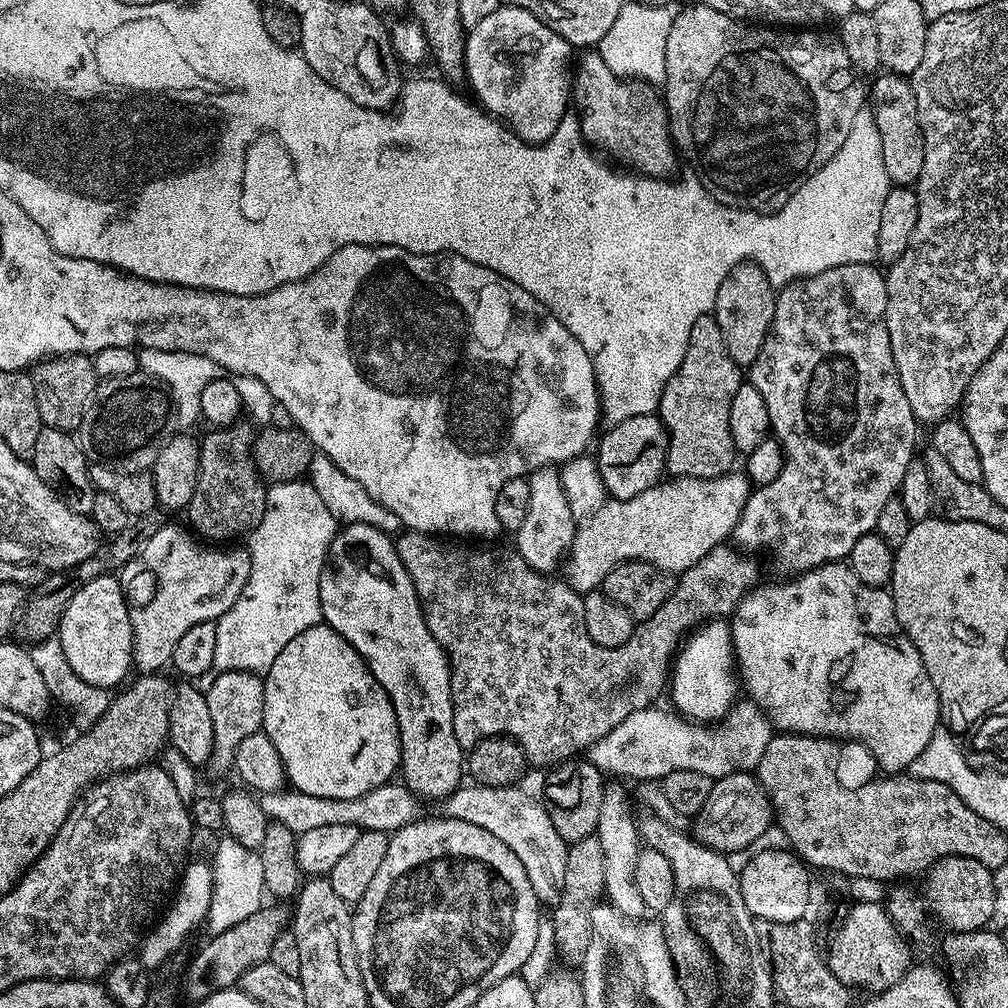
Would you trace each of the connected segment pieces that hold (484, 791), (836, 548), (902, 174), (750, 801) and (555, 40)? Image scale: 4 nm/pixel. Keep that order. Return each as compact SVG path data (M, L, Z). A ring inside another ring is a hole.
M473 783L472 788L461 786L452 793L450 803L457 817L474 826L482 826L490 830L494 838L498 838L522 862L522 870L526 870L526 878L530 878L530 886L534 886L536 899L541 902L555 901L564 888L566 878L566 858L569 841L554 830L554 822L550 822L550 814L543 799L523 792L520 786L506 788L488 788L484 784Z
M875 263L834 266L830 270L822 270L822 274L805 276L791 284L783 285L776 297L772 330L768 333L758 358L754 358L746 372L747 379L756 387L758 394L762 394L766 402L766 410L770 413L771 435L784 447L784 466L782 474L778 474L774 482L759 485L749 495L731 539L737 540L741 544L739 545L741 549L773 548L780 555L781 562L788 568L807 570L817 564L840 562L851 557L854 542L858 542L858 538L875 533L882 508L899 493L900 483L906 474L906 466L910 466L914 459L915 452L912 451L916 448L918 421L910 410L910 402L906 402L906 394L902 390L898 370L894 366L894 354L890 350L890 330L886 330L888 281L885 273L879 270L881 271Z
M884 74L876 88L876 96L880 101L877 102L876 108L874 107L874 115L882 138L882 160L886 162L889 181L896 186L915 185L917 178L922 174L924 139L911 83L905 77Z
M735 772L715 781L706 806L691 821L691 835L707 848L727 854L740 851L757 841L774 824L774 809L759 780L750 772Z
M501 6L495 8L490 14L486 14L486 18L482 18L482 22L478 22L473 28L467 29L464 42L464 75L466 77L466 84L469 84L476 91L477 98L481 100L479 103L495 119L511 128L521 140L526 141L527 144L544 144L558 130L562 118L569 115L570 112L570 101L574 96L574 56L572 60L572 52L574 53L573 45L567 44L557 32L549 32L543 20L534 14L530 14L530 10Z

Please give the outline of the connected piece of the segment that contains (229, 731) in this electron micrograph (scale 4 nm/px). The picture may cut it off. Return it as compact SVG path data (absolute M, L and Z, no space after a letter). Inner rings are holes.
M220 672L213 675L211 680L212 685L206 688L214 730L210 768L224 772L235 765L238 746L242 746L243 740L263 729L264 681L255 672Z

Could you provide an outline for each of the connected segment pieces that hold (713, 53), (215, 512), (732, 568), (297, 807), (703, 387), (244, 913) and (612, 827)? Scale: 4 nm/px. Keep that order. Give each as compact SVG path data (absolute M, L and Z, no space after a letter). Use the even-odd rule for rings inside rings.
M696 2L673 15L670 34L666 38L666 78L662 81L662 99L668 110L668 127L679 155L688 159L689 166L693 168L689 169L696 179L708 195L720 204L729 204L731 208L743 208L750 212L777 212L803 189L804 181L813 172L822 170L822 166L826 166L826 162L830 162L830 158L834 158L834 154L842 150L842 142L846 142L850 130L854 127L854 118L858 118L858 114L865 107L864 88L856 81L858 73L850 58L846 58L846 50L839 35L832 33L831 36L824 31L828 30L780 31L772 26L757 26L755 23L736 20L732 16L722 14L722 10L714 10L702 2Z
M244 423L209 431L209 436L199 441L198 482L186 517L191 531L208 542L236 542L239 536L247 537L258 526L268 505L268 488L253 460L253 425Z
M404 530L395 537L394 543L398 550L398 558L402 558L402 566L406 568L406 574L410 576L410 582L414 582L414 590L420 599L420 608L424 611L424 621L434 634L434 638L442 646L442 650L448 655L448 662L452 669L452 709L454 710L454 734L458 738L461 748L471 750L475 744L482 740L488 740L491 736L507 736L509 740L516 741L518 746L522 746L525 758L529 765L534 769L544 768L547 764L565 761L567 758L575 757L583 753L591 744L598 742L614 726L626 722L630 714L634 714L643 708L653 707L660 696L660 691L665 691L666 685L670 680L670 673L676 658L676 653L680 651L686 637L695 632L697 628L717 619L728 618L733 615L735 608L740 604L740 599L744 593L749 591L752 580L752 568L739 556L739 551L731 552L728 546L721 546L710 550L706 558L702 558L694 566L690 566L685 572L679 573L678 579L672 585L672 593L650 614L650 618L639 621L632 636L622 646L617 648L607 648L598 646L590 634L586 634L586 614L584 613L584 596L579 592L573 591L567 583L560 582L555 584L543 572L535 572L522 558L522 554L516 551L515 547L492 548L496 546L480 546L484 548L471 548L471 543L457 542L452 538L441 538L436 534L427 532L414 532Z
M403 782L383 784L358 798L318 798L305 792L285 790L265 792L258 801L261 810L268 815L269 821L282 824L297 834L306 830L315 830L318 826L344 826L346 824L369 832L391 834L417 819L419 812L416 811L422 804L421 797L415 795L412 789Z
M715 315L700 316L698 322L694 322L694 326L690 328L686 354L676 375L666 382L658 409L660 421L668 432L666 468L673 477L723 476L733 467L732 459L737 459L738 453L734 446L734 438L730 434L730 402L734 402L734 394L738 394L741 383L741 365L736 364L734 358L730 358L730 350L726 350L726 342L722 338L722 330L718 330Z
M224 836L222 838L211 861L212 894L206 915L206 928L209 928L211 935L230 930L239 922L250 918L251 914L263 907L266 898L264 869L260 854L255 849L242 846L232 837Z
M612 782L605 787L602 794L602 811L598 813L598 826L595 835L602 842L602 864L604 866L604 891L607 900L612 904L611 907L615 911L623 914L628 918L640 918L645 915L646 909L642 902L642 894L638 894L638 886L634 882L634 870L638 867L638 854L642 851L642 841L640 838L640 830L638 827L637 817L632 817L632 804L628 801L628 792L623 788L623 783Z

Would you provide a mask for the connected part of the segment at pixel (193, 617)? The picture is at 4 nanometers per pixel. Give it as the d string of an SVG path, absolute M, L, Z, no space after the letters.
M170 522L141 546L141 552L119 569L118 579L124 591L124 601L130 614L132 627L132 662L140 674L156 674L172 663L174 646L190 626L202 622L215 622L242 594L250 574L250 554L244 546L209 546L201 542L187 527L175 528Z

